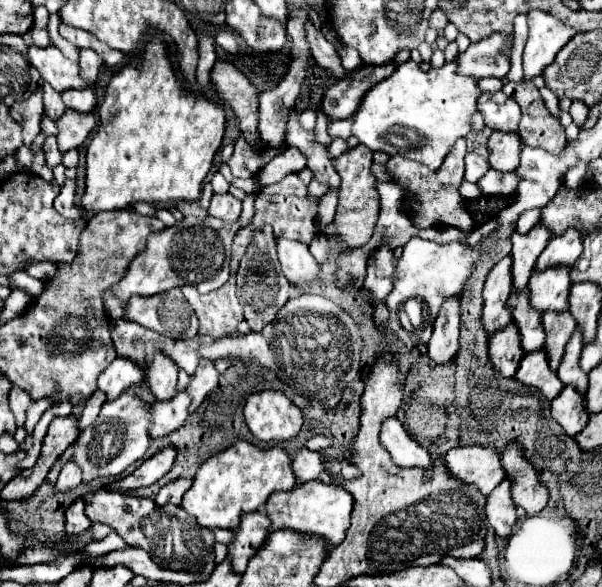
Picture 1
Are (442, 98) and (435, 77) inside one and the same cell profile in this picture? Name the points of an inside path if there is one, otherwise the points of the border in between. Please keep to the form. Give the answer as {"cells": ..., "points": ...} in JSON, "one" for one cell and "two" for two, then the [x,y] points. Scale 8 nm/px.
{"cells":"one","points":[[439,88]]}

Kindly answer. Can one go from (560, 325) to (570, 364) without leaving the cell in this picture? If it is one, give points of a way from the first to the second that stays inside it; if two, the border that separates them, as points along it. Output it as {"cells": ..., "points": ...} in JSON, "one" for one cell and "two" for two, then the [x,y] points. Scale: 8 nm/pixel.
{"cells":"two","points":[[557,371],[560,367],[563,355],[565,354],[566,344],[570,341],[572,334],[578,328]]}

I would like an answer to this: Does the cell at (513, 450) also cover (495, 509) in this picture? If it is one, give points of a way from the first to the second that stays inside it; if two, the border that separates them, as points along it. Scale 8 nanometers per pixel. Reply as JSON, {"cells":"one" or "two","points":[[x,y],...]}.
{"cells":"two","points":[[507,479],[510,479],[511,483],[513,483],[513,486],[511,487],[511,497],[514,501],[514,504],[517,507]]}

